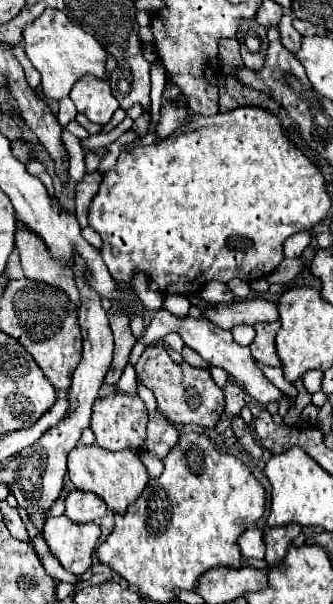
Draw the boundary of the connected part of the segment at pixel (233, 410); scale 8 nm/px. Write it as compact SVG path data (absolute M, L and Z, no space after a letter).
M227 383L225 387L225 415L229 419L235 419L241 415L241 409L245 405L245 391L237 383Z

